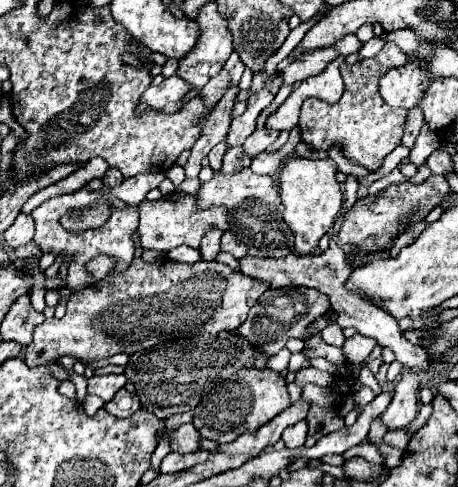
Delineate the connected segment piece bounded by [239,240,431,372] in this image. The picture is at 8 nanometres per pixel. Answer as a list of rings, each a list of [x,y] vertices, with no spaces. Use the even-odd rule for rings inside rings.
[[[335,240],[329,242],[329,248],[321,254],[289,254],[285,258],[253,258],[247,256],[241,262],[241,270],[243,274],[255,278],[255,280],[269,280],[271,288],[283,288],[283,286],[307,286],[307,288],[315,288],[321,294],[325,294],[331,302],[331,308],[335,312],[339,312],[337,316],[337,324],[341,328],[355,328],[359,334],[375,338],[381,346],[389,346],[395,352],[395,358],[411,370],[417,372],[431,372],[431,364],[427,360],[427,354],[423,348],[413,346],[411,342],[407,342],[397,326],[397,320],[387,314],[385,310],[381,310],[379,306],[363,300],[361,296],[355,296],[355,292],[347,292],[345,282],[351,274],[351,268],[347,264],[347,254],[343,252],[341,246],[337,246]]]

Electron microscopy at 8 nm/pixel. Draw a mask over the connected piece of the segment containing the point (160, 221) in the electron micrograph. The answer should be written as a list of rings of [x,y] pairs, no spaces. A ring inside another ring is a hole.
[[[173,192],[169,196],[163,196],[157,202],[149,202],[145,200],[139,206],[141,212],[141,220],[139,220],[139,236],[141,236],[141,248],[153,248],[159,252],[169,252],[175,246],[187,244],[191,248],[199,248],[201,238],[211,230],[211,228],[219,228],[223,232],[229,230],[229,214],[224,206],[215,206],[209,210],[199,210],[195,196],[187,196],[181,192]]]

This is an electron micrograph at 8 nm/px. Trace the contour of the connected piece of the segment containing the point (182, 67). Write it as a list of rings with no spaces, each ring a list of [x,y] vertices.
[[[209,2],[209,4],[205,4],[201,8],[197,24],[201,28],[201,36],[199,36],[195,48],[191,50],[191,54],[187,54],[183,60],[179,60],[177,76],[181,76],[183,80],[187,80],[191,84],[191,88],[201,90],[209,82],[209,78],[213,78],[215,74],[221,72],[223,62],[233,52],[233,40],[231,40],[231,32],[227,30],[227,20],[217,12],[217,4],[215,2]]]

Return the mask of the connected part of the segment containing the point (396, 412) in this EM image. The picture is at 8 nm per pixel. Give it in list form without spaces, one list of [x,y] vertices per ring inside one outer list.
[[[407,372],[401,376],[393,400],[381,420],[389,430],[405,428],[417,416],[417,410],[419,410],[419,376],[417,372]]]

